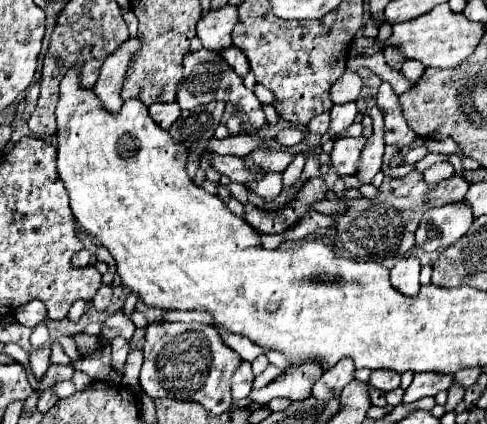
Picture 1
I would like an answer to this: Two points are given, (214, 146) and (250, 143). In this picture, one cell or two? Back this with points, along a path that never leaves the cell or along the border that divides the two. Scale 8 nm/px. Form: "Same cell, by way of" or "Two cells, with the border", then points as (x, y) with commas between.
Same cell, by way of (232, 145)

